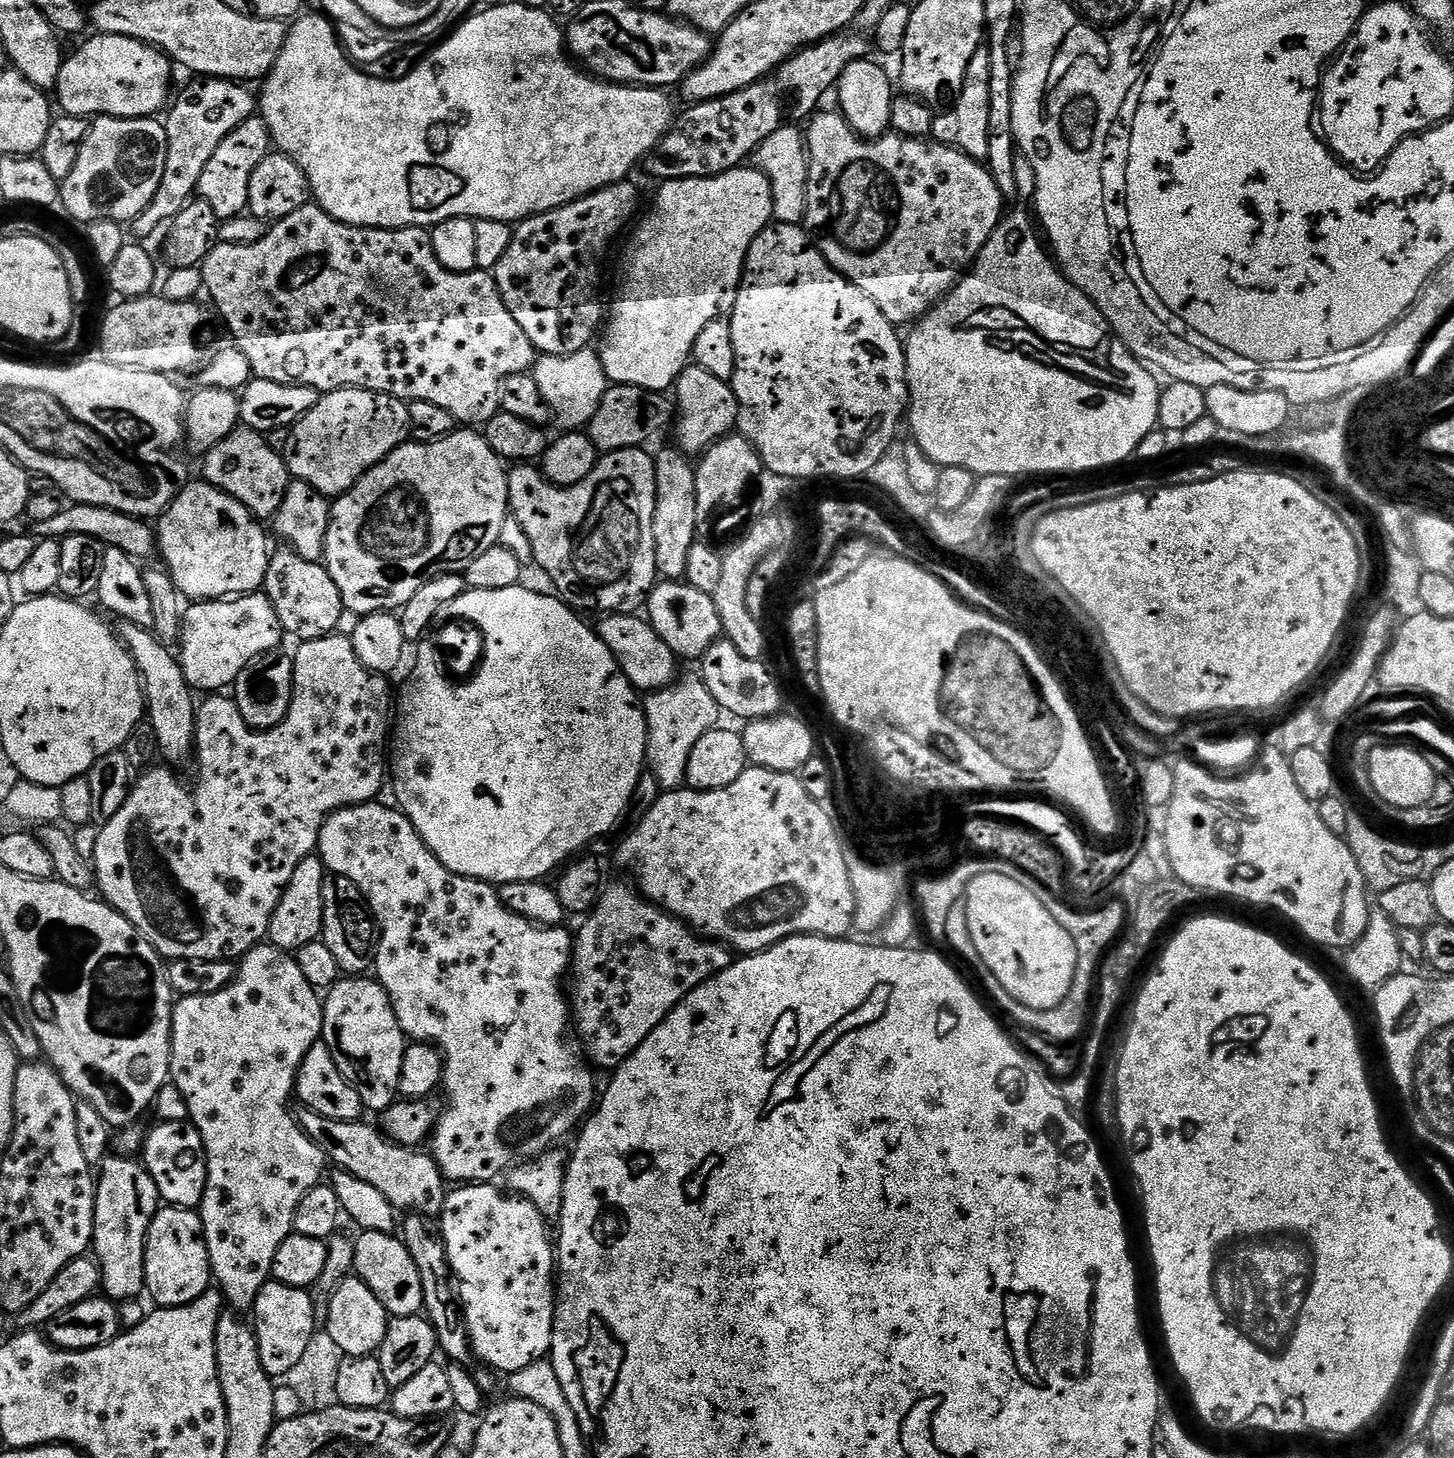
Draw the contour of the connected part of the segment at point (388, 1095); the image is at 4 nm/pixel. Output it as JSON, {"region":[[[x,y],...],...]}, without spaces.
{"region":[[[341,978],[337,980],[335,986],[327,989],[322,1000],[324,1005],[322,1042],[328,1047],[330,1054],[334,1054],[334,1062],[338,1066],[342,1078],[346,1078],[346,1082],[350,1082],[350,1086],[354,1086],[365,1109],[369,1113],[372,1111],[382,1114],[398,1099],[406,1037],[404,1031],[398,1026],[398,1018],[394,1014],[390,998],[379,980],[364,979],[368,978]]]}

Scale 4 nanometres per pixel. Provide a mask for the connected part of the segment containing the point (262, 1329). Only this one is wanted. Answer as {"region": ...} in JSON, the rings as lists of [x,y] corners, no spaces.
{"region":[[[269,1279],[256,1299],[254,1309],[254,1327],[258,1354],[262,1358],[262,1366],[270,1377],[285,1374],[297,1365],[306,1346],[318,1331],[315,1320],[315,1308],[307,1288],[295,1288],[280,1284],[277,1280]]]}

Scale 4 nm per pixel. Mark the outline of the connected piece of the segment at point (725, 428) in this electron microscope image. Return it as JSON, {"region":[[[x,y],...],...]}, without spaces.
{"region":[[[689,366],[684,369],[674,385],[676,392],[676,440],[685,454],[703,453],[711,444],[717,444],[723,436],[729,435],[737,427],[741,406],[732,393],[732,385],[706,370]]]}

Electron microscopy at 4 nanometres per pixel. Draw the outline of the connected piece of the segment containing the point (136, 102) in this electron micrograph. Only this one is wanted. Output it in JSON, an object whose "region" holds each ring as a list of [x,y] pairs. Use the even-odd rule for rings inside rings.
{"region":[[[103,34],[93,37],[65,59],[58,74],[54,96],[60,99],[64,107],[61,109],[67,115],[85,118],[121,116],[127,120],[143,120],[155,117],[156,111],[170,100],[168,87],[172,84],[173,61],[160,49],[141,40]]]}

